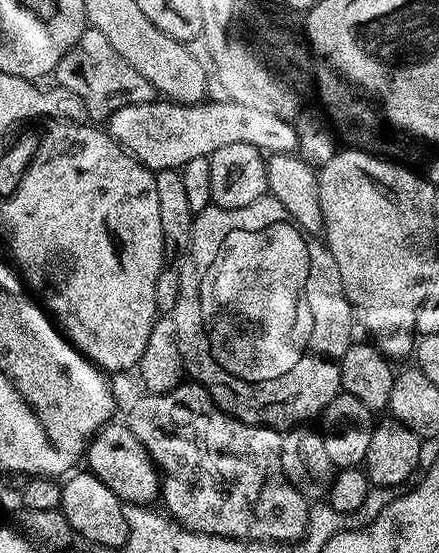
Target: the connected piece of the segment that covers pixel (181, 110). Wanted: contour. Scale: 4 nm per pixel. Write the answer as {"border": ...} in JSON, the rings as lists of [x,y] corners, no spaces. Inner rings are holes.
{"border":[[[154,101],[127,106],[108,119],[107,133],[128,155],[138,159],[154,173],[178,170],[185,167],[187,161],[195,161],[195,157],[208,159],[215,153],[215,149],[223,149],[226,145],[255,145],[255,149],[269,157],[277,154],[291,155],[297,151],[297,128],[290,120],[274,117],[271,113],[263,113],[251,105],[239,105],[232,101],[202,101],[195,104]]]}

